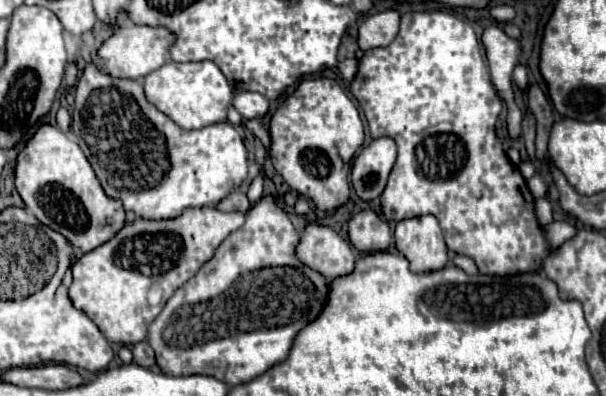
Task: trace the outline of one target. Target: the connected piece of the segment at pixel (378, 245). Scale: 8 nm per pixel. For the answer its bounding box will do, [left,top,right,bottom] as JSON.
[349,209,391,253]

